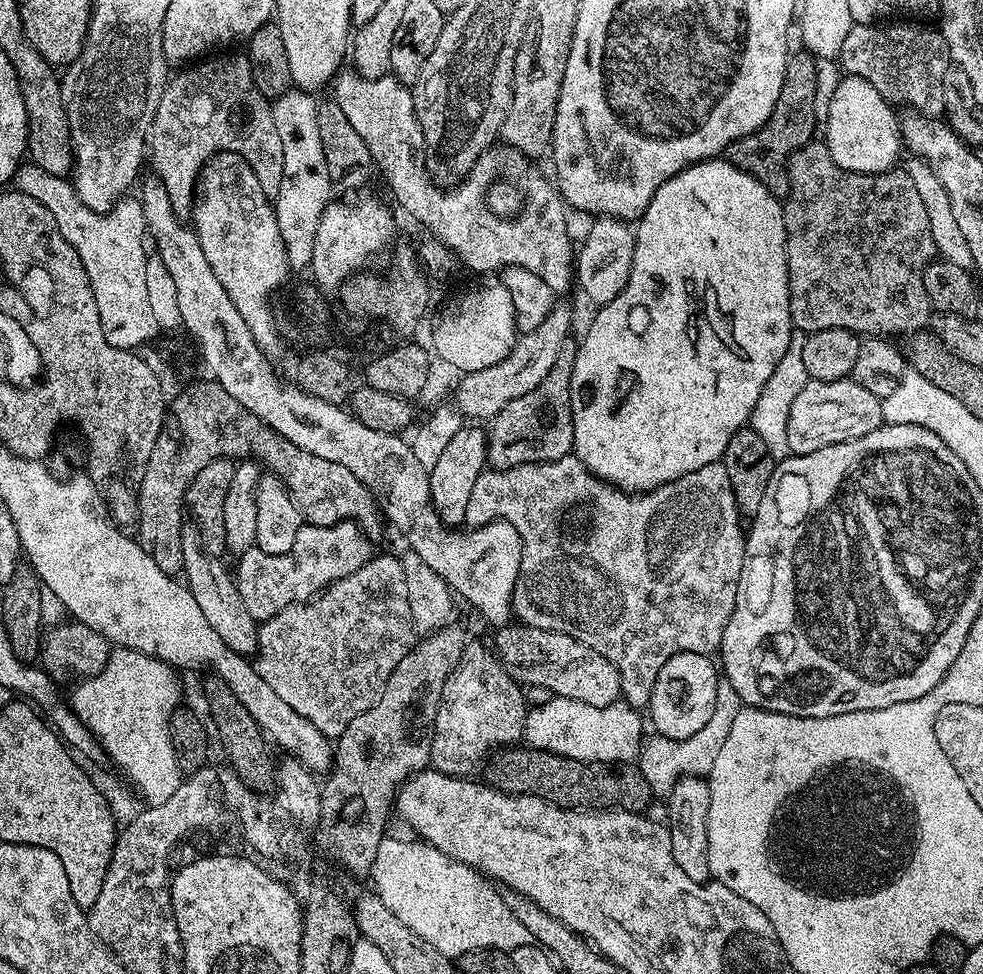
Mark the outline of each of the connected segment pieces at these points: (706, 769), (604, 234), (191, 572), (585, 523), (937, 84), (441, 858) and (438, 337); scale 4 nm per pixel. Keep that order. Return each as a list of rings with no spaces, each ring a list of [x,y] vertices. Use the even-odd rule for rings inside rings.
[[[721,678],[714,702],[714,714],[710,722],[706,722],[706,726],[698,730],[698,734],[685,740],[671,740],[659,734],[652,734],[643,741],[638,767],[646,782],[650,782],[652,791],[657,797],[667,797],[683,776],[707,777],[714,766],[714,758],[718,758],[718,750],[722,750],[722,742],[726,742],[726,734],[730,734],[730,726],[734,726],[734,718],[738,718],[741,707],[738,690],[734,690],[734,686],[730,686],[728,680]]]
[[[601,216],[591,221],[584,245],[579,245],[574,256],[574,280],[584,291],[592,306],[599,306],[618,298],[630,278],[630,266],[634,258],[635,231],[623,220]]]
[[[185,522],[181,528],[182,534],[182,558],[184,559],[182,570],[185,585],[191,590],[192,597],[201,607],[206,622],[220,635],[222,642],[234,652],[250,656],[257,651],[257,634],[259,623],[250,614],[242,594],[237,588],[235,577],[231,569],[226,568],[224,560],[211,554],[204,548],[202,534],[196,529],[195,523]]]
[[[569,454],[545,464],[523,464],[517,468],[485,470],[478,478],[478,482],[474,482],[474,490],[470,490],[470,502],[466,502],[464,524],[472,528],[481,528],[491,520],[505,520],[512,524],[513,533],[520,537],[522,546],[520,573],[512,592],[512,611],[515,619],[529,628],[578,634],[583,644],[605,656],[618,670],[623,703],[637,710],[644,710],[650,702],[658,670],[662,670],[662,666],[667,660],[674,658],[674,654],[693,652],[712,656],[719,649],[722,634],[726,630],[726,622],[730,622],[730,614],[734,614],[734,602],[744,565],[746,528],[745,525],[740,525],[740,518],[742,519],[742,511],[736,504],[734,490],[723,462],[702,466],[702,470],[694,470],[694,474],[686,474],[672,484],[658,486],[652,492],[633,494],[600,480],[577,456]]]
[[[892,22],[887,26],[853,23],[838,64],[847,75],[866,78],[889,104],[905,104],[913,113],[940,118],[944,116],[942,78],[950,66],[948,47],[943,32],[935,27],[919,28],[916,24],[919,23]]]
[[[385,838],[370,873],[371,887],[402,926],[410,926],[418,938],[449,958],[479,948],[511,950],[533,943],[530,930],[514,918],[501,889],[489,877],[468,864],[451,860],[434,846],[412,840]]]
[[[502,282],[496,284],[484,284],[473,292],[464,292],[453,304],[444,308],[436,329],[432,332],[431,347],[436,347],[435,355],[445,360],[452,368],[457,368],[457,373],[473,372],[474,370],[486,370],[486,366],[494,366],[502,362],[510,354],[510,350],[516,345],[518,333],[516,330],[516,319],[514,318],[514,302],[510,302],[510,294]]]

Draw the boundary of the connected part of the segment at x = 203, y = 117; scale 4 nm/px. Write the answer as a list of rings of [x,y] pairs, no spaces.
[[[247,55],[212,59],[216,58],[208,58],[177,71],[180,73],[177,76],[175,73],[164,85],[164,93],[154,114],[150,133],[150,164],[152,160],[153,166],[151,169],[166,186],[166,194],[177,214],[187,213],[193,207],[200,172],[217,152],[233,152],[242,157],[250,166],[250,170],[254,170],[258,186],[262,186],[269,198],[275,198],[279,194],[279,187],[284,179],[282,143],[274,122],[273,105],[258,90],[252,77],[252,64]]]

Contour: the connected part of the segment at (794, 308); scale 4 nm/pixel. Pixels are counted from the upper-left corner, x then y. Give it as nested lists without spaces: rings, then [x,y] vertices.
[[[809,142],[788,157],[788,191],[783,201],[784,229],[788,243],[788,293],[790,294],[790,318],[793,329],[800,329],[807,333],[802,342],[803,365],[809,380],[818,382],[838,382],[847,380],[854,370],[854,361],[858,359],[858,350],[862,343],[861,337],[856,337],[852,332],[865,332],[868,338],[896,338],[899,332],[915,334],[929,327],[934,316],[934,309],[930,298],[926,294],[924,285],[924,270],[932,263],[937,255],[934,238],[931,237],[930,221],[927,218],[926,207],[918,195],[917,187],[912,181],[912,172],[847,172],[842,170],[832,161],[828,153],[828,146],[823,142]]]

